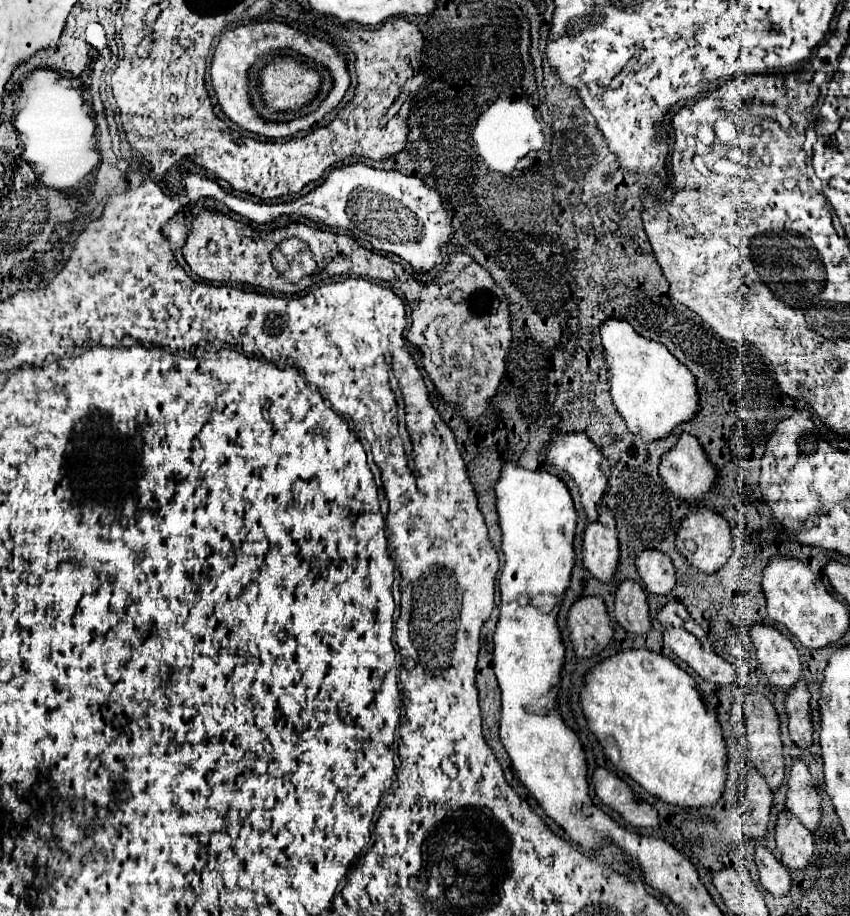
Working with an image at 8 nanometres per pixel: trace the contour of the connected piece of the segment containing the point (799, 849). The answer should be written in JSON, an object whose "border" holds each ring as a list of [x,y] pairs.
{"border":[[[789,811],[779,813],[775,827],[777,847],[781,851],[781,861],[791,871],[803,871],[805,865],[811,865],[813,857],[813,833],[797,821]]]}

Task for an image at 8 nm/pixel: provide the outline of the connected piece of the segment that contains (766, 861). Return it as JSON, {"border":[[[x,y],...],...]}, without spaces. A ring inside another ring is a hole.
{"border":[[[763,845],[755,849],[755,863],[759,867],[761,885],[775,897],[785,897],[791,889],[791,875],[789,869],[777,861],[777,857]]]}

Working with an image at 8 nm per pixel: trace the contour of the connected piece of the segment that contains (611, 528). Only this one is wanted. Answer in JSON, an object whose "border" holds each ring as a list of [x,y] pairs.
{"border":[[[601,505],[599,521],[589,523],[583,541],[583,563],[595,579],[611,583],[619,561],[619,541],[613,513]]]}

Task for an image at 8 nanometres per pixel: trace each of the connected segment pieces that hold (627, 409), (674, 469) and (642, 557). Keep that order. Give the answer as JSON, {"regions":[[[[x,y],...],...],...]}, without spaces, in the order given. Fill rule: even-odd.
{"regions":[[[[609,319],[601,325],[601,339],[611,373],[611,397],[633,435],[639,435],[645,441],[659,441],[697,415],[699,397],[695,377],[665,345],[637,335],[627,321],[619,319]]],[[[683,433],[679,437],[677,445],[661,459],[659,475],[663,477],[665,485],[673,491],[673,495],[683,499],[685,503],[689,503],[689,507],[701,507],[703,497],[713,491],[713,487],[717,483],[717,477],[719,477],[715,465],[711,461],[707,461],[705,451],[701,449],[699,441],[693,435],[687,435],[687,433]]],[[[643,551],[637,555],[637,571],[641,575],[643,587],[651,595],[667,595],[677,583],[675,567],[667,555],[661,551]]]]}

